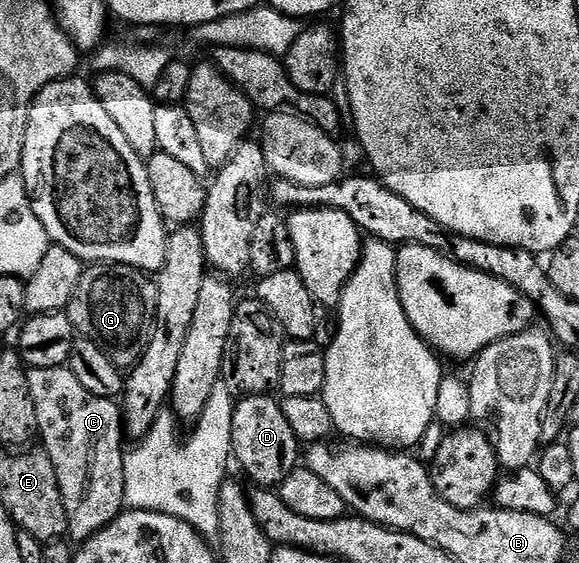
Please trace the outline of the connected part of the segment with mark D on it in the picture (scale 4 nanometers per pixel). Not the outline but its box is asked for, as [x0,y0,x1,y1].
[232,394,302,489]

